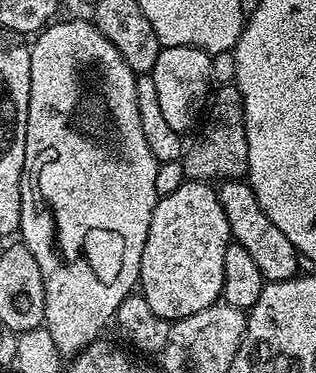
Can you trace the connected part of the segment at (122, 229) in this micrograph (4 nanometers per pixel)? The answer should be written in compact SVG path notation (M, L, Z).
M53 21L35 35L30 46L30 104L26 116L26 156L24 157L24 175L20 181L20 213L19 237L22 245L30 248L34 260L38 260L38 268L42 268L42 284L46 292L46 308L44 309L44 326L50 332L50 340L54 340L54 348L61 356L75 356L85 350L91 342L97 341L104 330L104 325L111 323L118 312L118 304L126 300L129 294L137 289L140 281L140 261L142 248L146 244L146 236L150 228L150 216L154 212L158 195L154 188L154 180L158 177L160 163L156 161L154 152L150 152L150 144L146 144L146 136L142 136L142 120L138 120L138 96L136 95L136 75L124 60L118 56L118 50L93 26L91 21L60 22Z

